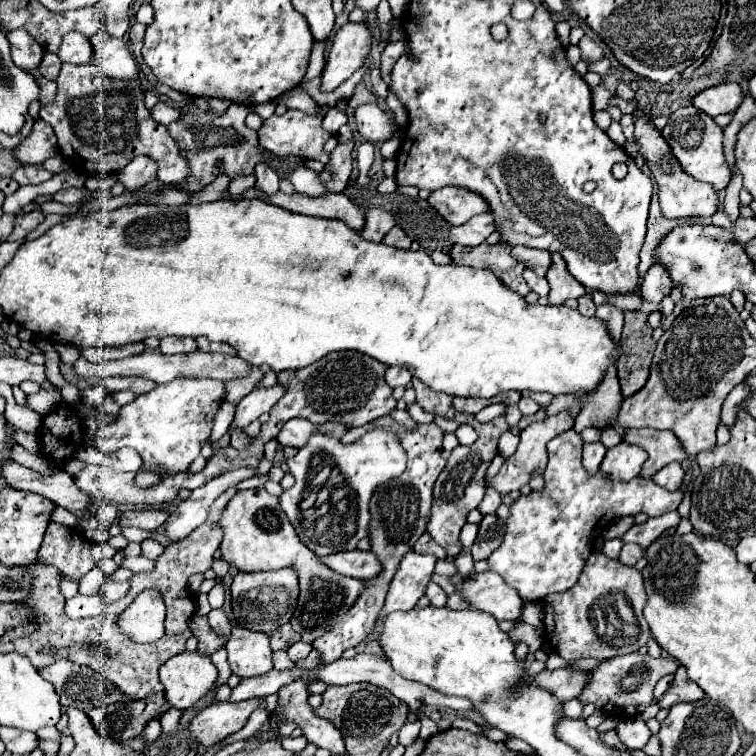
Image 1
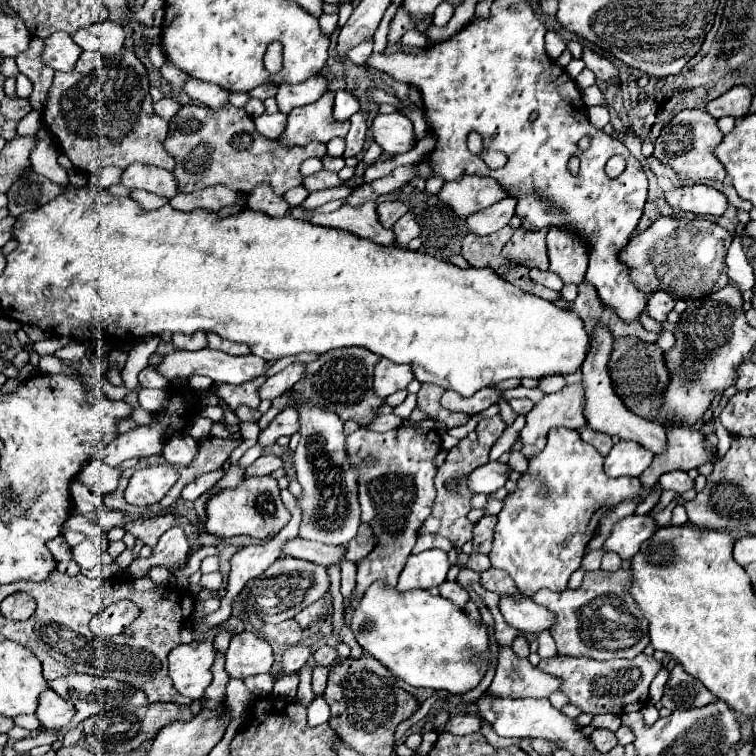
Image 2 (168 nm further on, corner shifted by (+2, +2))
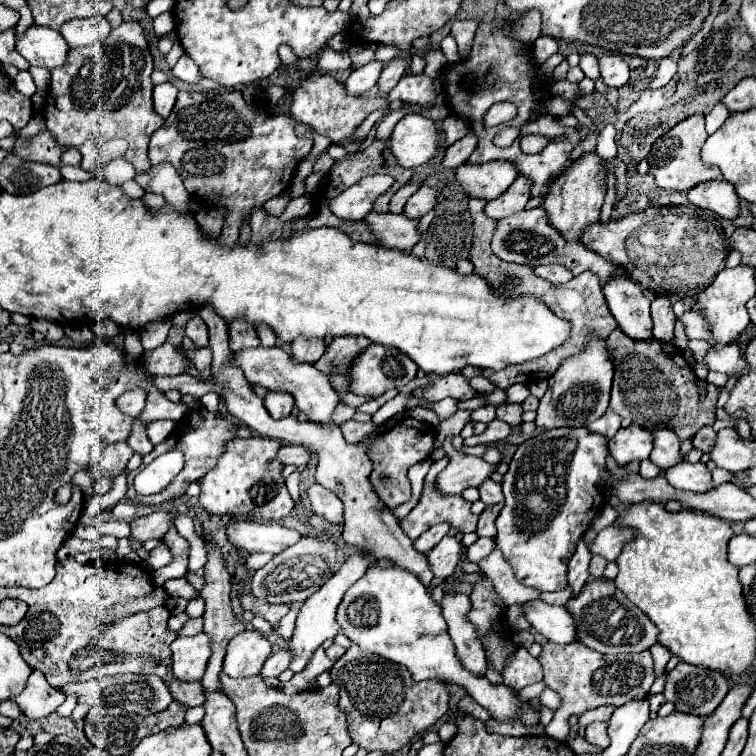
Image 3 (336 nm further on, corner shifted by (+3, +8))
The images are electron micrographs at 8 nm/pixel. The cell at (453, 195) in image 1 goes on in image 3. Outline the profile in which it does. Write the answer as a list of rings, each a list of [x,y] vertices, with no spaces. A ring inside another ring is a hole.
[[[493,161],[493,163],[463,163],[457,167],[457,181],[471,197],[479,199],[497,199],[515,179],[519,171],[509,161]]]

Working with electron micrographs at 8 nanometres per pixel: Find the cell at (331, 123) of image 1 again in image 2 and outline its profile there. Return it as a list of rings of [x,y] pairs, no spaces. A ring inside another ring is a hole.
[[[338,91],[336,93],[336,103],[334,103],[334,119],[336,121],[348,121],[356,111],[358,111],[358,101],[354,95],[348,91]]]

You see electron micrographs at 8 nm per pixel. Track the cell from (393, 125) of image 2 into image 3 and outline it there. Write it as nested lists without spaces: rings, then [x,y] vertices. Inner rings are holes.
[[[423,115],[403,117],[393,129],[391,149],[403,167],[419,167],[429,163],[439,151],[437,123]]]

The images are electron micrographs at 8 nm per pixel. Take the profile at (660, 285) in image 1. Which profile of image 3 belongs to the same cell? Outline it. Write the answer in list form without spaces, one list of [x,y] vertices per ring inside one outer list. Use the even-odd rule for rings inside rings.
[[[657,297],[651,303],[651,315],[653,315],[653,337],[657,341],[669,343],[673,339],[673,327],[675,327],[675,313],[671,307],[671,301],[667,297]]]

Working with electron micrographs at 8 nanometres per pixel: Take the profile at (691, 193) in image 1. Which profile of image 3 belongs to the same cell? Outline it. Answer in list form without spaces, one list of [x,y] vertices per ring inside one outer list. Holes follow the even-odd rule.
[[[725,179],[707,181],[693,187],[691,191],[687,191],[687,199],[695,207],[715,211],[723,219],[735,219],[739,215],[741,199],[737,197],[735,187]]]

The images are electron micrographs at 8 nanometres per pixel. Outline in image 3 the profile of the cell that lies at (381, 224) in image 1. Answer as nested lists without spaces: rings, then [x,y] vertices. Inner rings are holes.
[[[407,183],[405,187],[401,187],[401,189],[393,195],[391,205],[389,205],[389,211],[391,211],[391,213],[403,213],[403,207],[405,207],[407,199],[409,199],[419,187],[421,187],[419,183]]]

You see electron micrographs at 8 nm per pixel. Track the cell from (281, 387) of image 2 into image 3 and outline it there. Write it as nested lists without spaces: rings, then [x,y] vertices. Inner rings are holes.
[[[295,339],[291,343],[293,359],[315,363],[325,353],[325,339]]]

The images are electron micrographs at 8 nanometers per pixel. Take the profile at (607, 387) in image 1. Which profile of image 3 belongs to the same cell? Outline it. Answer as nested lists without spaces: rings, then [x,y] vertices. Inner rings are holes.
[[[653,429],[653,451],[651,461],[667,471],[667,467],[673,467],[675,463],[681,463],[685,457],[681,455],[681,441],[673,431],[669,429]]]

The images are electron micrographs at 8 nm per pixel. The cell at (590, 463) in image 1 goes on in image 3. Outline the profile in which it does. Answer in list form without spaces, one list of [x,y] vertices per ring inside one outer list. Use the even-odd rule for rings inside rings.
[[[609,409],[603,417],[599,417],[597,421],[593,421],[593,423],[589,425],[591,431],[601,433],[601,435],[605,435],[605,437],[609,437],[609,439],[617,433],[619,427],[621,427],[621,417],[619,417],[617,413],[613,413],[611,409]]]

